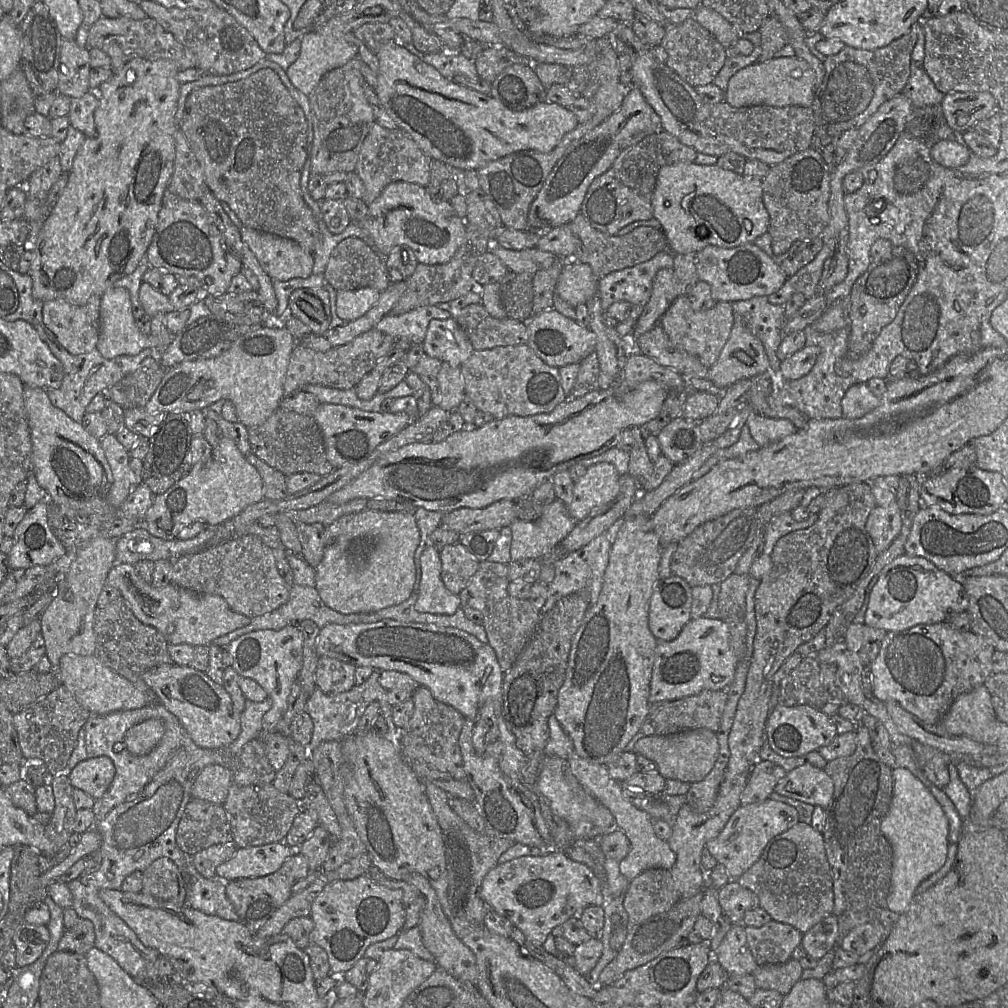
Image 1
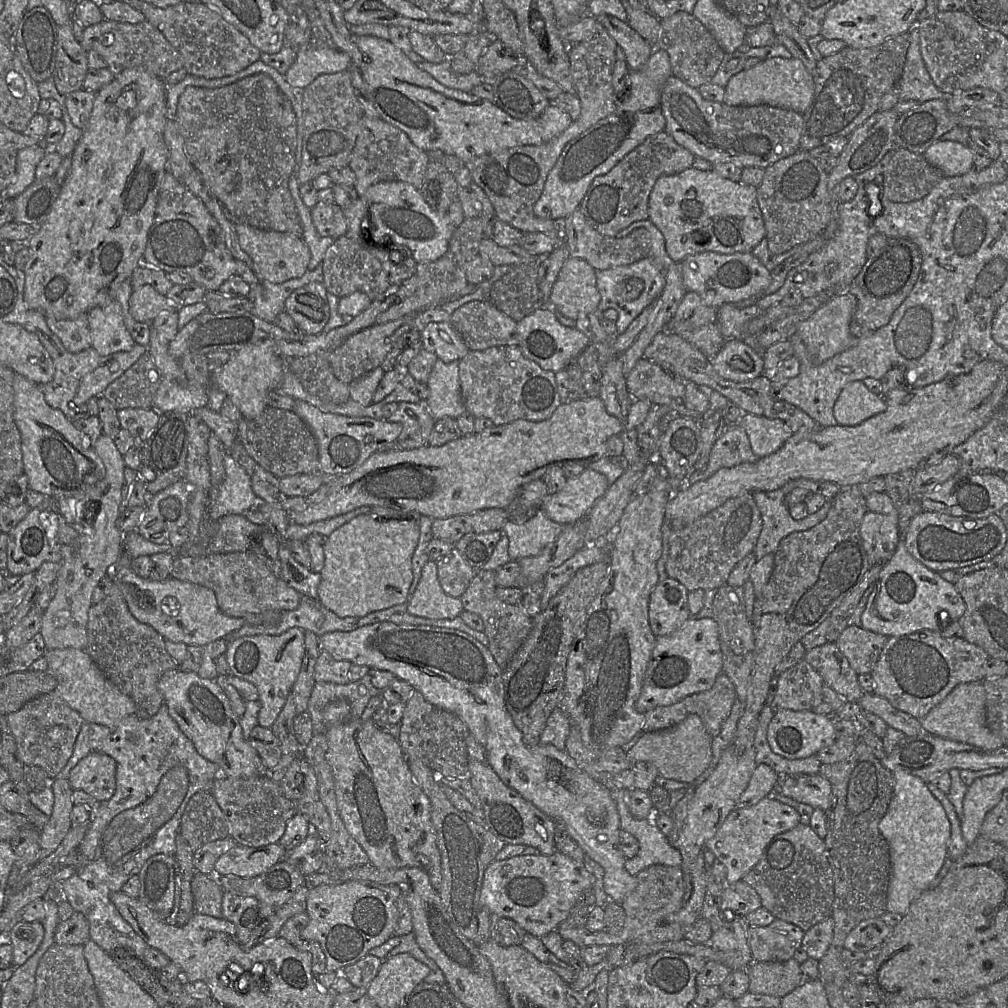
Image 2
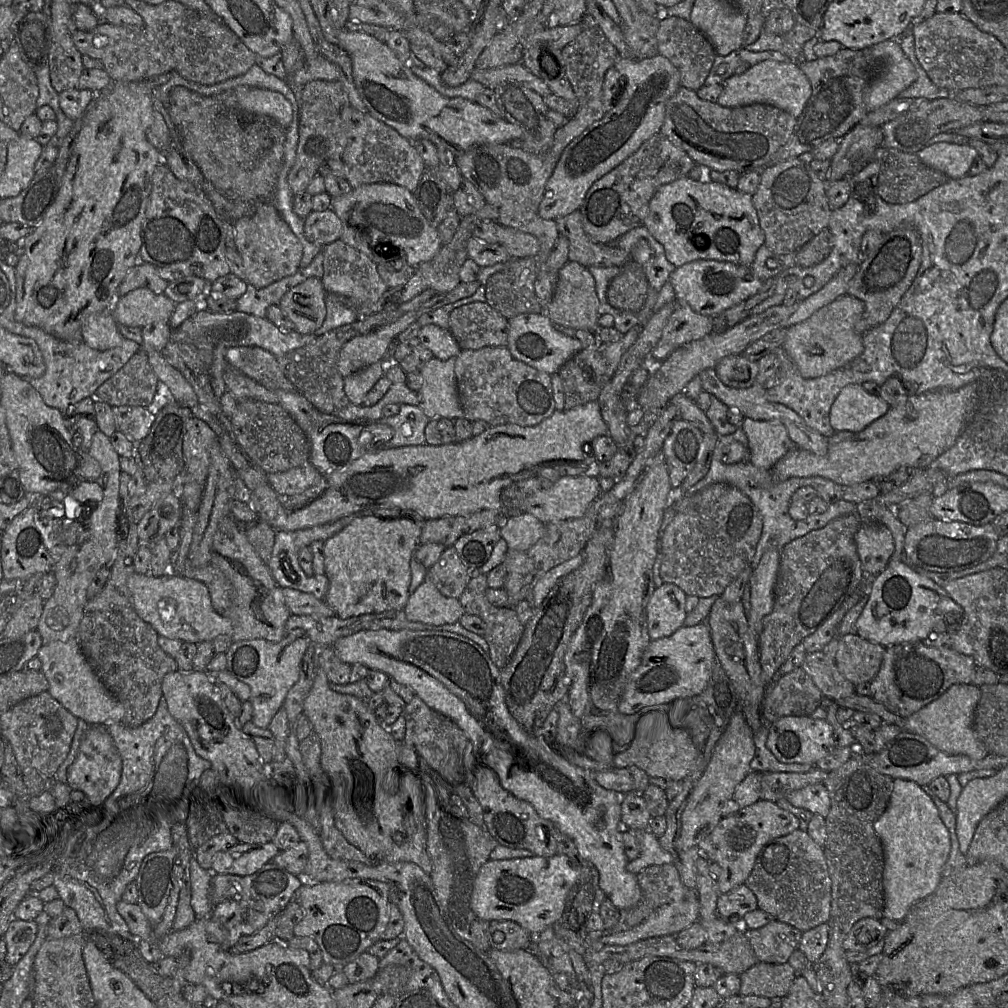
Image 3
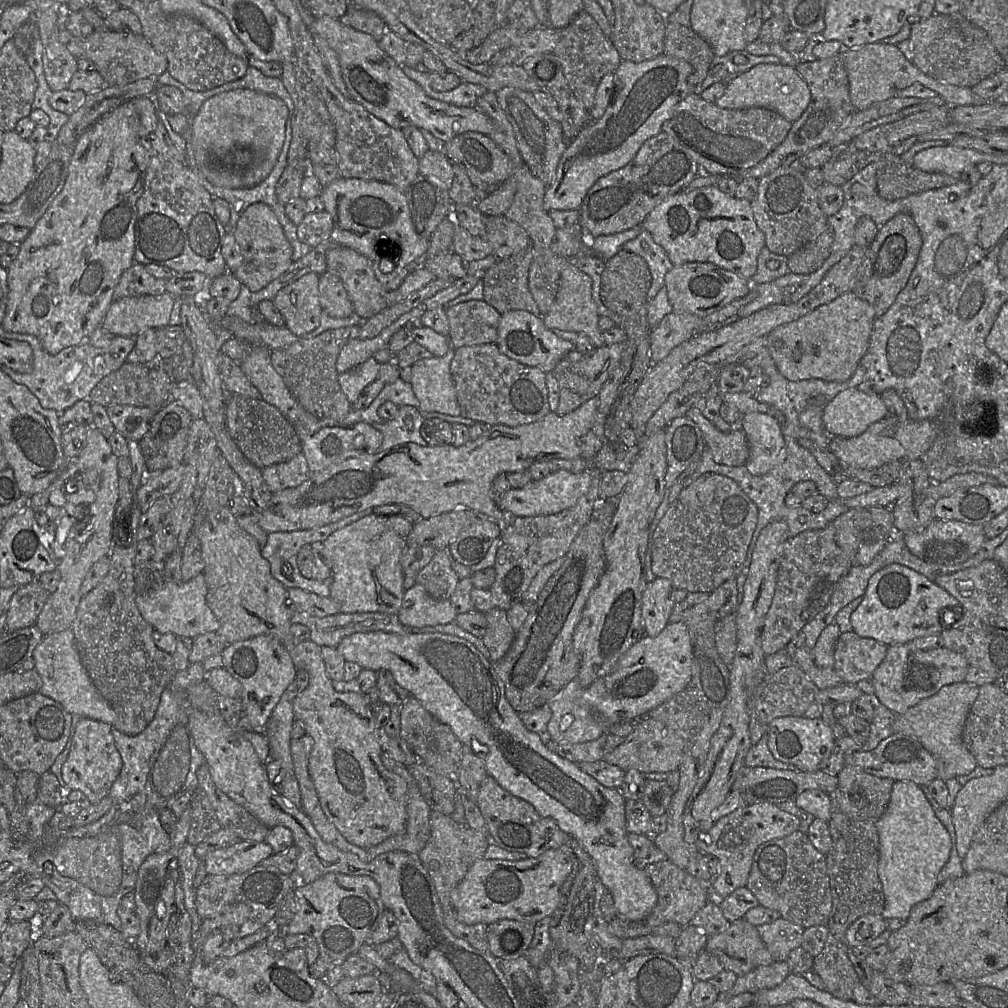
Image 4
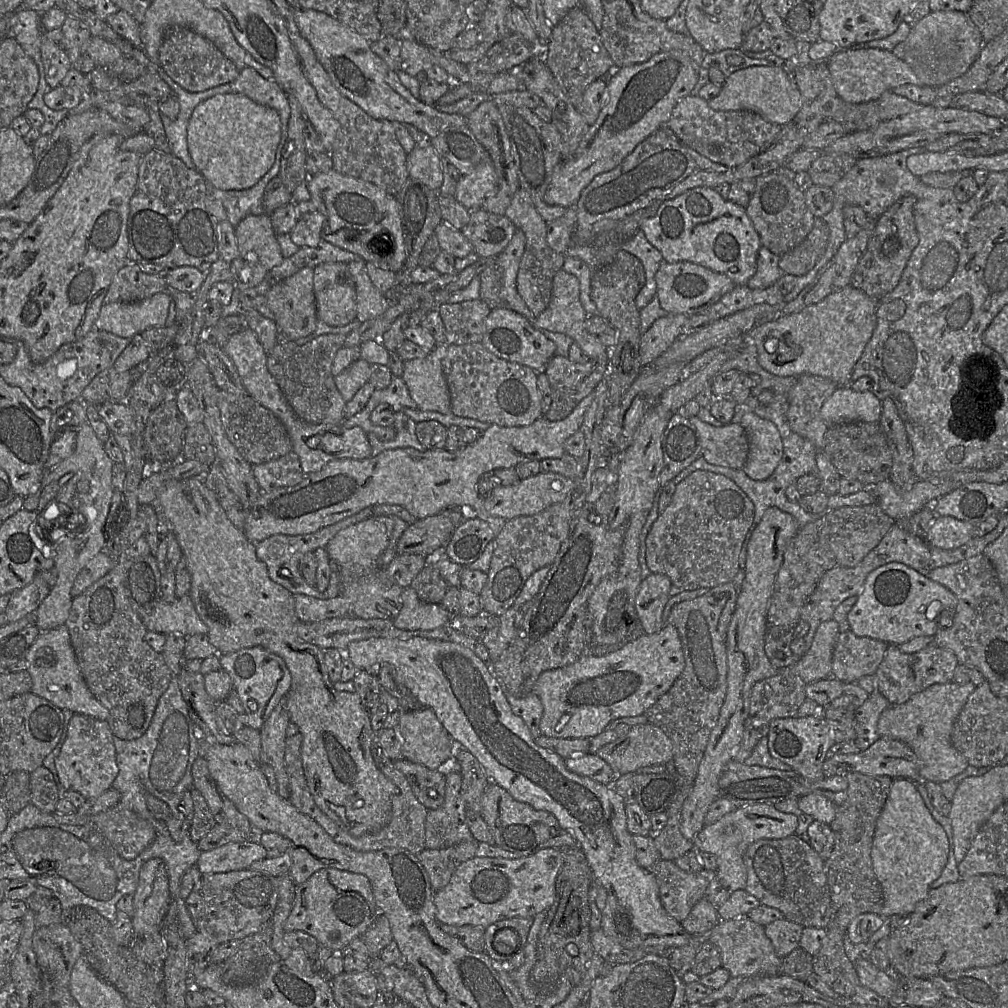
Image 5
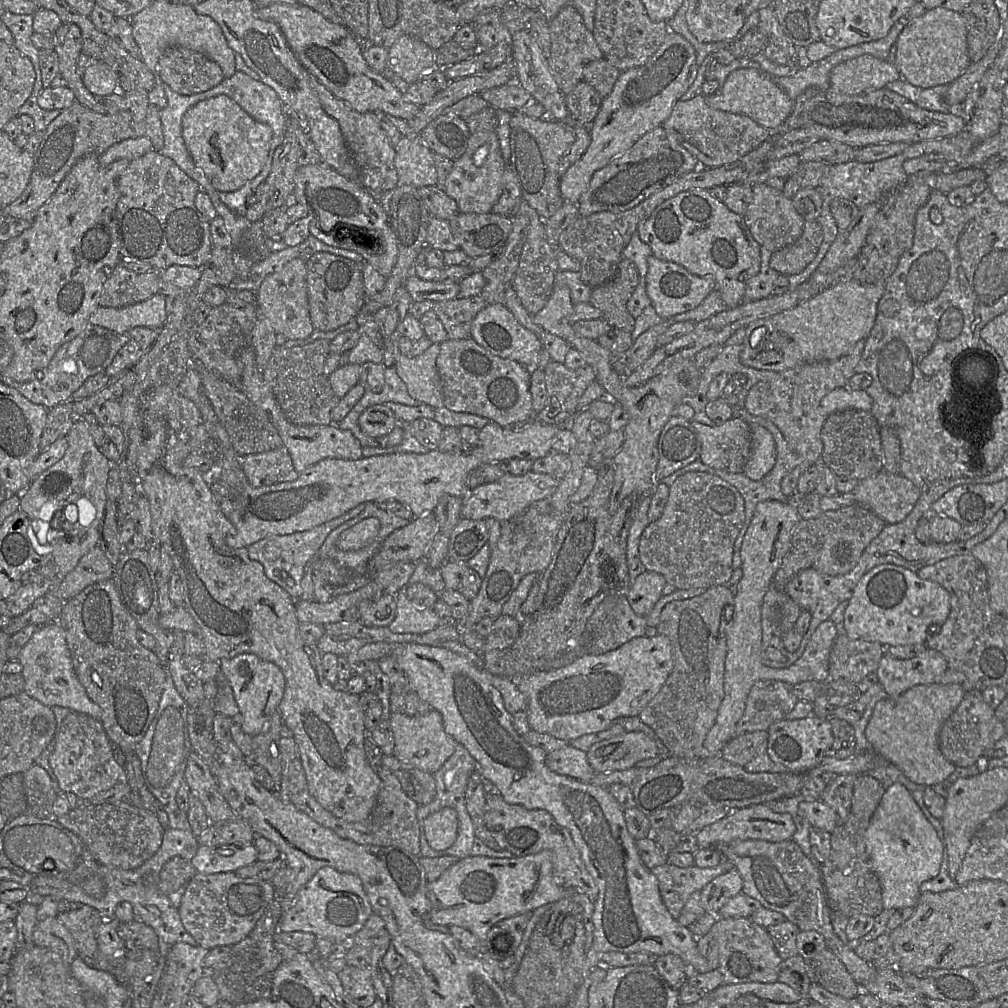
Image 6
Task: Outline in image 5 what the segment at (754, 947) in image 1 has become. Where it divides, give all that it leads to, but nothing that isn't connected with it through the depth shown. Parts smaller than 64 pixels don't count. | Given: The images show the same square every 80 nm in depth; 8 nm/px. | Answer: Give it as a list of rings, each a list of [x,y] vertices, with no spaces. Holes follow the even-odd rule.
[[[783,918],[766,925],[764,931],[771,941],[776,955],[783,959],[799,947],[803,928],[801,925]]]

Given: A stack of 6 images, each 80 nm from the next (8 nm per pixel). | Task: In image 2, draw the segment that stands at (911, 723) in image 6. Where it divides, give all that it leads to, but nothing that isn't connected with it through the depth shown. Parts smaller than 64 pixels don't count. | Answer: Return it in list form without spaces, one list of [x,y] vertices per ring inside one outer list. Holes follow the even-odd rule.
[[[982,682],[961,683],[957,685],[925,717],[919,720],[923,729],[932,735],[967,743],[984,750],[995,750],[1004,747],[1002,740],[987,726],[986,692]]]

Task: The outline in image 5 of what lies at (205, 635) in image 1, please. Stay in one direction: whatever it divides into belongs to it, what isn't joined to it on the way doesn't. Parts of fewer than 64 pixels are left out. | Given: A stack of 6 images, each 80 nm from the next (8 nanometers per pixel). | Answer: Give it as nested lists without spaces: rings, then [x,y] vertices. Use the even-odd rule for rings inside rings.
[[[189,594],[177,597],[173,602],[158,601],[153,609],[142,617],[149,631],[183,636],[208,634],[208,627],[198,616]]]

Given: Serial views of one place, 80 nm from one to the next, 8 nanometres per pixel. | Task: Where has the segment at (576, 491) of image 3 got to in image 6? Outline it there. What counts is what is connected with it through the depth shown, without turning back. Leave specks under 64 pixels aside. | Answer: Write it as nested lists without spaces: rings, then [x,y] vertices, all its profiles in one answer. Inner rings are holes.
[[[528,472],[522,476],[506,473],[498,480],[480,485],[470,490],[463,500],[461,517],[472,520],[494,518],[500,522],[508,521],[523,514],[530,506],[549,497],[557,488],[559,480],[548,474]]]

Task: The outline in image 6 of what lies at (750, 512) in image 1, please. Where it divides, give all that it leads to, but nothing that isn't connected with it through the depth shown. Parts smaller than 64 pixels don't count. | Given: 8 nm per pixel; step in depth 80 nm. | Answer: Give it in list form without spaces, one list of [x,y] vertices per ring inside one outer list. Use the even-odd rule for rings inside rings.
[[[688,472],[669,486],[669,496],[659,519],[650,523],[639,540],[639,557],[647,571],[664,576],[677,589],[710,588],[725,585],[734,571],[734,545],[745,518],[744,499],[720,477],[707,472]]]

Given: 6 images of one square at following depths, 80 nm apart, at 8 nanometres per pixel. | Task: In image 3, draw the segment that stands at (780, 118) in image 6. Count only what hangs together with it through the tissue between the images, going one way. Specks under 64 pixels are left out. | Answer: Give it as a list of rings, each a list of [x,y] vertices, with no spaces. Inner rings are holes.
[[[765,60],[749,68],[743,74],[731,76],[724,84],[718,103],[724,107],[737,107],[750,104],[767,104],[780,108],[798,118],[812,94],[812,87],[802,72],[799,62],[787,60],[779,62]]]

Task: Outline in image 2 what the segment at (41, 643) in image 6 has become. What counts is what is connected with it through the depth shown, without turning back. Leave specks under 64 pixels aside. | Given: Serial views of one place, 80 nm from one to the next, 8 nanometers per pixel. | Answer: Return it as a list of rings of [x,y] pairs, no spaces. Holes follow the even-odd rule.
[[[75,648],[46,650],[47,673],[57,680],[55,692],[88,723],[116,726],[126,716],[135,714],[136,705],[122,693],[95,664],[85,650]]]

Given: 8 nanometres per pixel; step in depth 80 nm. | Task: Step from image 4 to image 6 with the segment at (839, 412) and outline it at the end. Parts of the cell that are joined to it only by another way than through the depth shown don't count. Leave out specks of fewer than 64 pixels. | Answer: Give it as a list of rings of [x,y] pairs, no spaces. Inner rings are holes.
[[[844,387],[832,390],[820,402],[827,415],[848,409],[871,412],[872,404],[872,398],[865,390],[852,391]]]

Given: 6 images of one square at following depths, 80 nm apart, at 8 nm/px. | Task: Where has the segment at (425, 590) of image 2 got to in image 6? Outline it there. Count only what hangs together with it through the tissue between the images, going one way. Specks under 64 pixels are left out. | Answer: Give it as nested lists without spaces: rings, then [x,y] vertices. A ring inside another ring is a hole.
[[[405,589],[400,590],[396,596],[397,612],[395,619],[388,625],[394,633],[426,633],[441,625],[441,620],[433,608],[419,609],[406,596]]]

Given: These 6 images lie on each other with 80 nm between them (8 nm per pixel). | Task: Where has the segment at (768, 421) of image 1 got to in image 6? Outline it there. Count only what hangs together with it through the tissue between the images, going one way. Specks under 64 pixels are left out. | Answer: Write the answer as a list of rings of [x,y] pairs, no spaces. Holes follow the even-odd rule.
[[[750,425],[751,454],[743,473],[751,480],[762,479],[774,467],[776,447],[772,434],[763,426]]]

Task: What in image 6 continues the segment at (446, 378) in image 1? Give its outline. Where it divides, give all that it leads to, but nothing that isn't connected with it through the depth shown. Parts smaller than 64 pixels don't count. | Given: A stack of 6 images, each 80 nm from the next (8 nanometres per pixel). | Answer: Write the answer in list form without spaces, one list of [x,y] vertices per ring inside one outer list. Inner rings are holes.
[[[395,331],[390,337],[395,357],[394,367],[405,383],[410,397],[434,408],[444,407],[442,386],[436,367],[440,344],[432,343],[421,355],[409,358],[400,353],[398,339]]]

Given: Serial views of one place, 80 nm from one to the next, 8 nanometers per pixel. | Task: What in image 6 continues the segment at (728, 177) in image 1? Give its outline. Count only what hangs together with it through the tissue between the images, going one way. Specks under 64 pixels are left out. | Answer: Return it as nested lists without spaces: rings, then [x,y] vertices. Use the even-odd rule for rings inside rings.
[[[689,189],[665,200],[638,225],[637,233],[651,248],[654,257],[672,261],[692,274],[712,279],[728,309],[743,303],[747,282],[760,270],[760,244],[751,235],[743,216],[729,210],[708,189]]]

